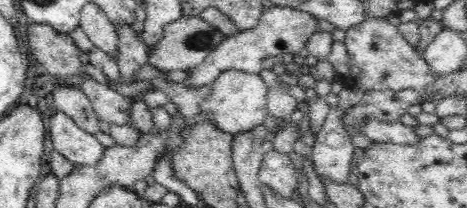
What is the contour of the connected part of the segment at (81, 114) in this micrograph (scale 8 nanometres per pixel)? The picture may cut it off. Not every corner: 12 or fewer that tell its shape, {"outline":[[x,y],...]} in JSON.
{"outline":[[80,87],[54,88],[55,111],[95,134],[99,117]]}

